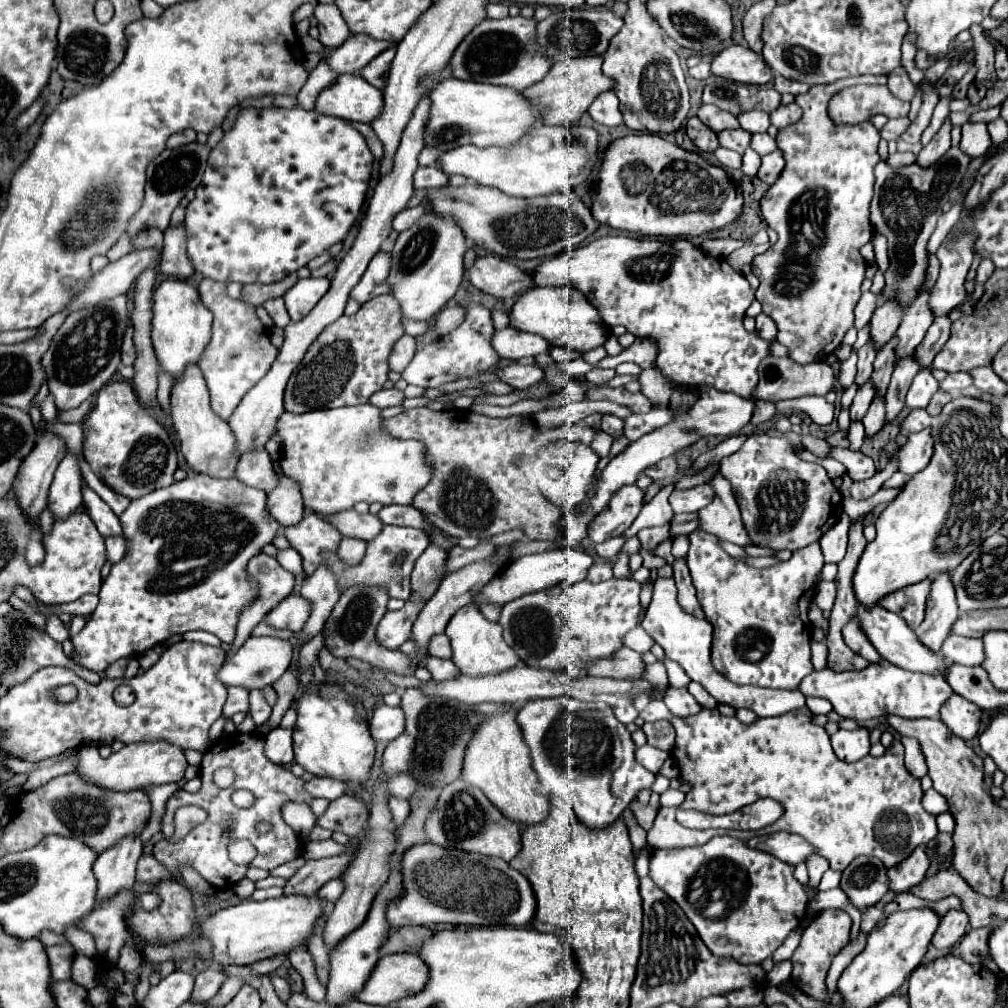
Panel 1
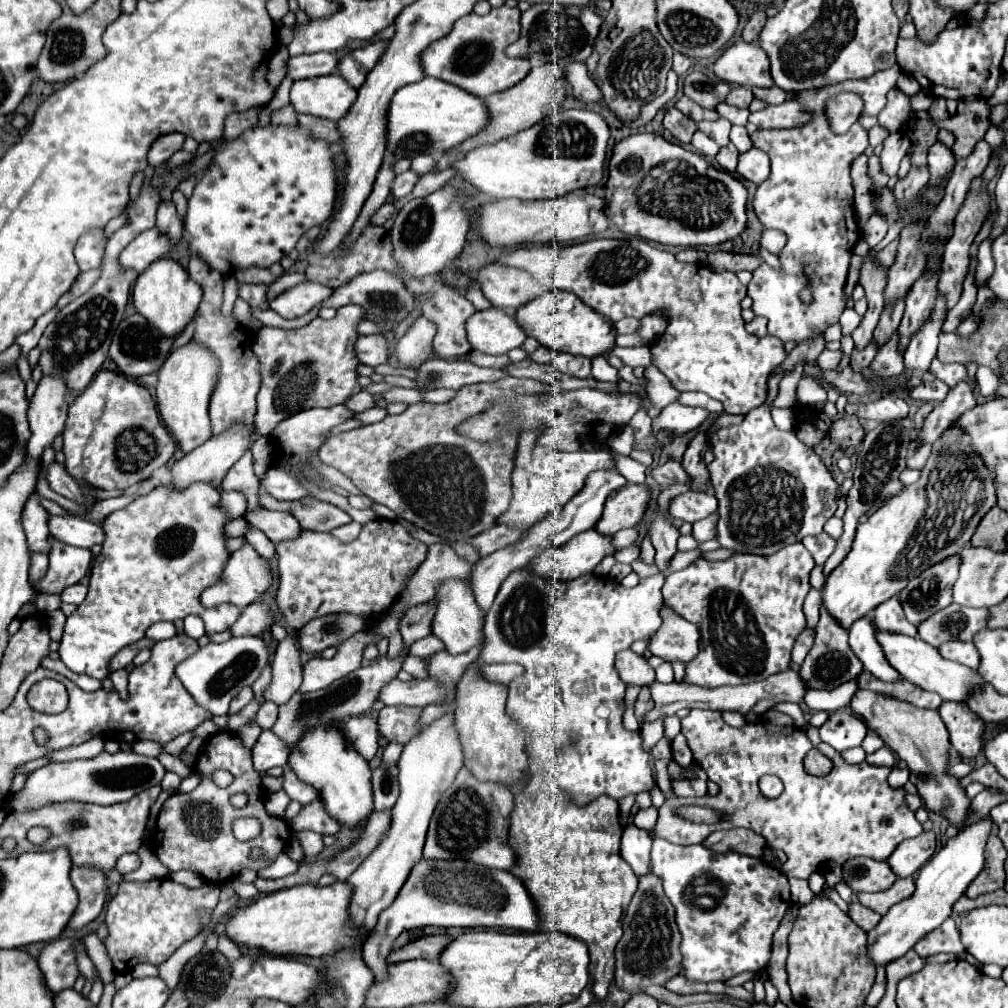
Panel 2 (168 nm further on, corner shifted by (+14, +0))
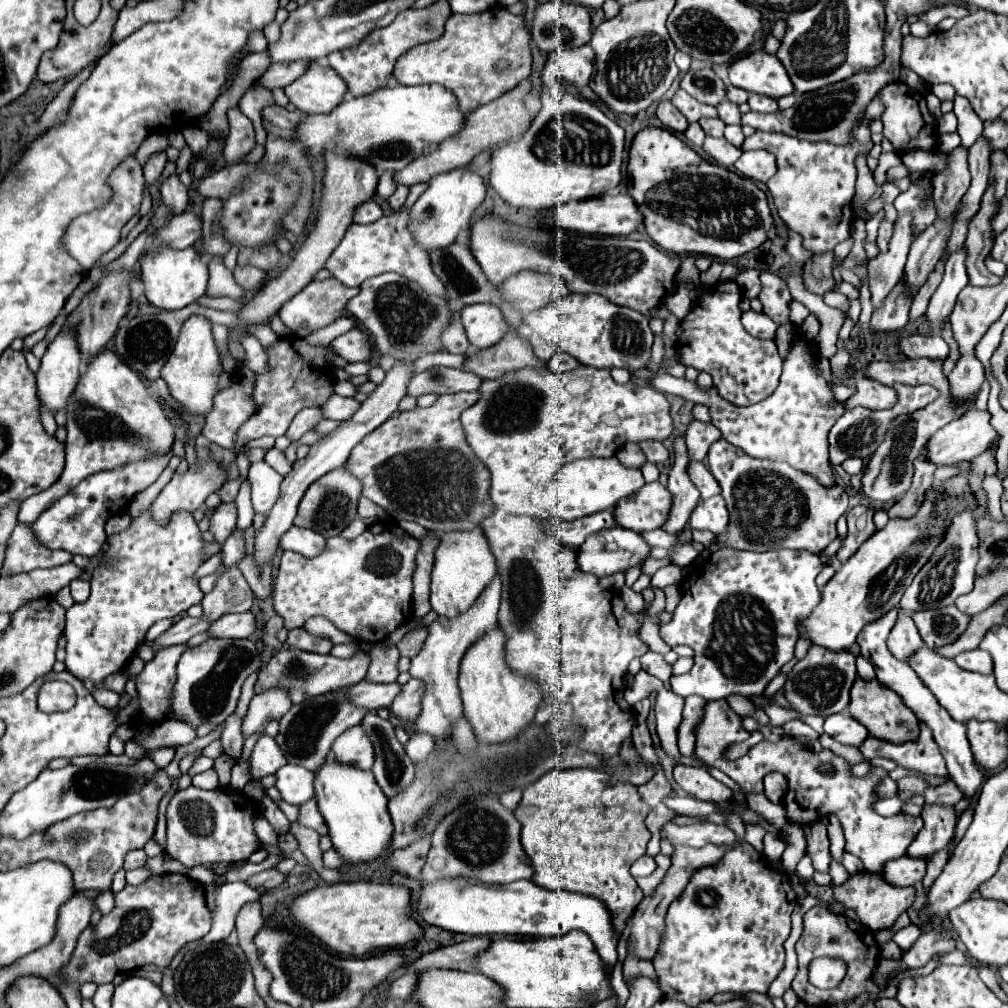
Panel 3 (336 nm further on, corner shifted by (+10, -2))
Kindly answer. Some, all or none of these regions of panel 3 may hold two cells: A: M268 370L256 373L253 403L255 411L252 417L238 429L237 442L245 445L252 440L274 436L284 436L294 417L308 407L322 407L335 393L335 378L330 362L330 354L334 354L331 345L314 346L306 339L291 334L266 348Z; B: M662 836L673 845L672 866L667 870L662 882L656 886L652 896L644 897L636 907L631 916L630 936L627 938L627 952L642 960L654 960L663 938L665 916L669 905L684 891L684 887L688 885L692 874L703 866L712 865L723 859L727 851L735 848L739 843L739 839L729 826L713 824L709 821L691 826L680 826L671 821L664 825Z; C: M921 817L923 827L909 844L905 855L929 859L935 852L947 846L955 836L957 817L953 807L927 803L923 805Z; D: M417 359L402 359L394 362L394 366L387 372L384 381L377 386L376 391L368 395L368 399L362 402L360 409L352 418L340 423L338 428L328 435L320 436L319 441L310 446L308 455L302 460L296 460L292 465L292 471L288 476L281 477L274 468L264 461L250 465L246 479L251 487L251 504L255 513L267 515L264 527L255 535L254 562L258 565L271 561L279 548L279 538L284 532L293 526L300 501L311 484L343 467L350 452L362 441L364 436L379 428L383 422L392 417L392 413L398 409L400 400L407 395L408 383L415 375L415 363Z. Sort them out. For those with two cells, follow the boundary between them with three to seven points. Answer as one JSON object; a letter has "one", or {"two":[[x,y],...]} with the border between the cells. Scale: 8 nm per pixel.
{"A":"one","B":{"two":[[673,845],[679,843],[701,847],[707,843],[713,843],[722,844],[727,850]]},"C":"one","D":{"two":[[282,478],[277,499],[267,512],[267,515]]}}

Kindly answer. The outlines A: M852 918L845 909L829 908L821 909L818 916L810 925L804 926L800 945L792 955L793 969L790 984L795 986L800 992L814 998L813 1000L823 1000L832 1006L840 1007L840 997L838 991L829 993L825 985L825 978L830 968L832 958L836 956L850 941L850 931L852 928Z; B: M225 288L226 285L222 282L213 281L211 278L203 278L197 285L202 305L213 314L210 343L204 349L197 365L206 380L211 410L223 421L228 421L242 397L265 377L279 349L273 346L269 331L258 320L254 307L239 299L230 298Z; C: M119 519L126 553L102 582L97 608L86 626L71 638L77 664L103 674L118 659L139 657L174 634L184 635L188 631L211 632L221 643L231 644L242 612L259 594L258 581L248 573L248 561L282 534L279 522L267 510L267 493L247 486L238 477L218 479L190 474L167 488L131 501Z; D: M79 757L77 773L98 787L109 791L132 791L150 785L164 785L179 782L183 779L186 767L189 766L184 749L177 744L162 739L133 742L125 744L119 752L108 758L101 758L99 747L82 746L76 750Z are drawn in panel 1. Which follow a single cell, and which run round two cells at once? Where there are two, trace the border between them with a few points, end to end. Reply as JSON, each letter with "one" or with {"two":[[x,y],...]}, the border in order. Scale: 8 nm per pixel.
{"A":"one","B":"one","C":"one","D":"one"}

